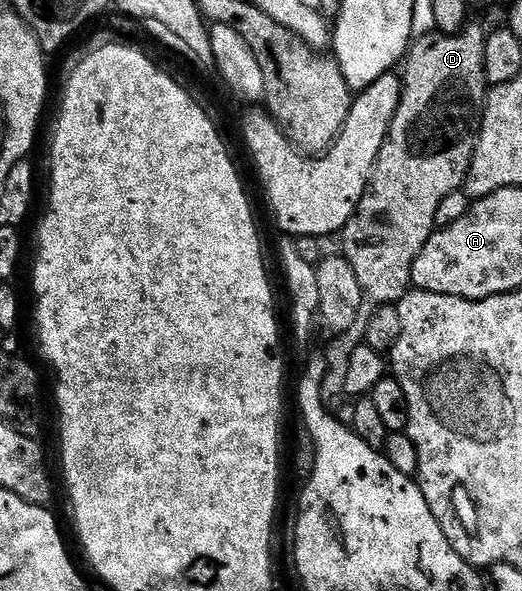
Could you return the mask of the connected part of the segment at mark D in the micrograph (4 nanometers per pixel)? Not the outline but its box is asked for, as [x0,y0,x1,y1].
[340,23,488,306]

